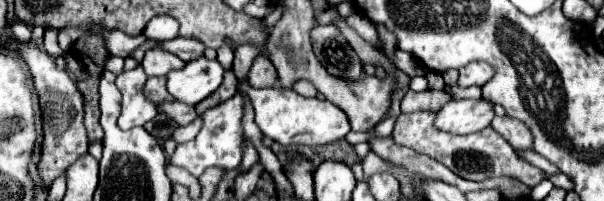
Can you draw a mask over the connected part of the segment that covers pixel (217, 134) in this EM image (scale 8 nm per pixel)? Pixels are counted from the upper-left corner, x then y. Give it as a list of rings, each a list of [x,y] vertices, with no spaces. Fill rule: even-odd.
[[[232,96],[224,104],[218,104],[216,108],[210,108],[202,114],[202,130],[192,142],[176,146],[176,152],[170,156],[170,164],[188,170],[192,176],[202,176],[206,168],[222,168],[222,170],[236,170],[240,166],[240,160],[244,156],[244,128],[242,128],[242,116],[244,116],[244,98]]]

